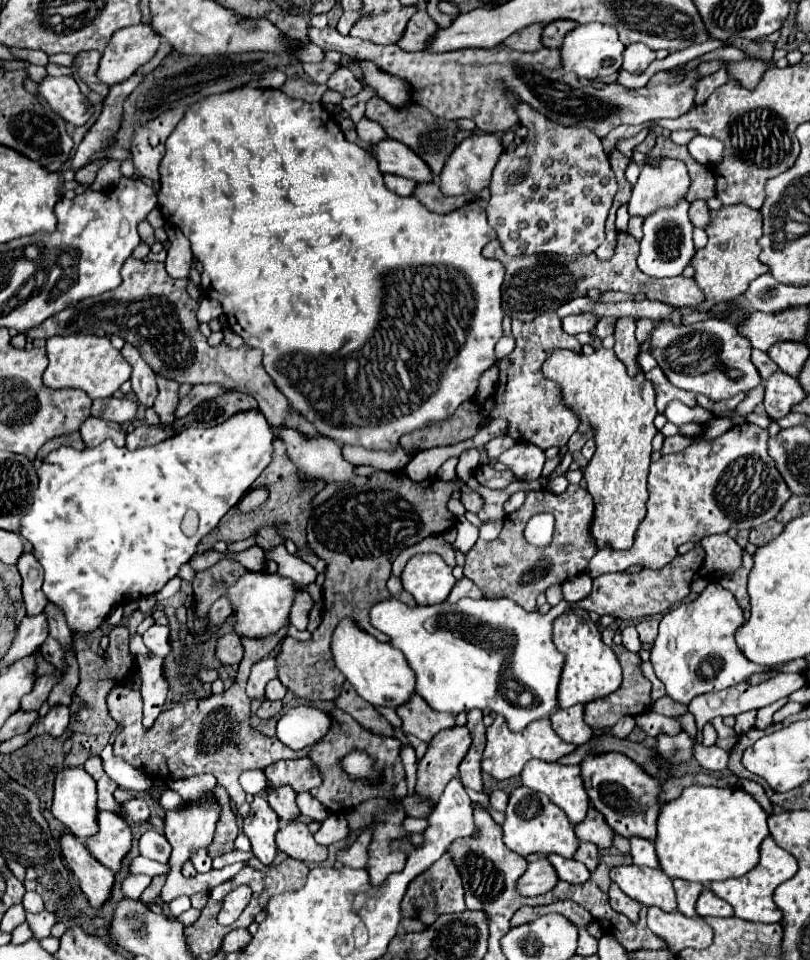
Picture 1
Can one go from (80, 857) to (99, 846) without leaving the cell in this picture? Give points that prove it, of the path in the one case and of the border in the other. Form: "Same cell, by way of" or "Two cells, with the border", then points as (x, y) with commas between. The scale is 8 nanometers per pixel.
Two cells, with the border (83, 841), (91, 855), (100, 864), (103, 864), (105, 867), (108, 867), (108, 870), (115, 873)

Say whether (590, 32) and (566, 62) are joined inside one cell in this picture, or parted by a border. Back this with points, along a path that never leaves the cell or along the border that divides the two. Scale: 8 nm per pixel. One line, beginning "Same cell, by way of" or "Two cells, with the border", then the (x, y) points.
Same cell, by way of (581, 48)

